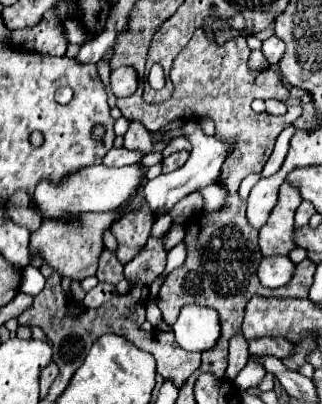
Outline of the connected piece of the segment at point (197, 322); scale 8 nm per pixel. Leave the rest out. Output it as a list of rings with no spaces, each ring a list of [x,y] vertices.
[[[184,305],[174,323],[174,335],[184,351],[202,353],[214,349],[220,339],[218,313],[204,305]]]

